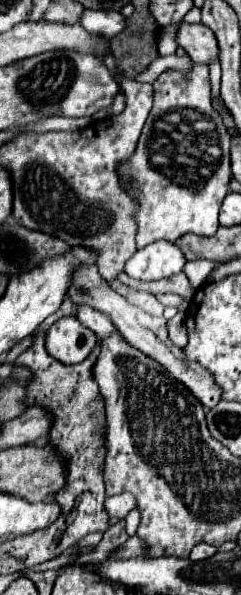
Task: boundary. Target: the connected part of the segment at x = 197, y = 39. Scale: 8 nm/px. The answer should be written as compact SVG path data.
M180 22L176 32L176 42L186 50L194 64L208 64L218 58L218 44L212 30L204 24L186 24Z

